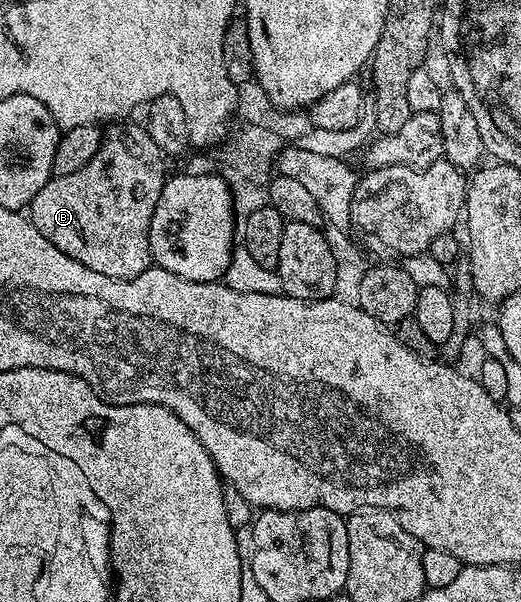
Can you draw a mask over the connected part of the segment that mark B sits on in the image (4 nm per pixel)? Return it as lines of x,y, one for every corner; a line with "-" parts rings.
130,121
107,126
96,157
92,157
84,169
76,169
76,173
51,177
28,208
30,222
48,237
48,241
52,241
52,245
56,245
56,249
60,249
60,253
68,253
72,261
80,261
80,265
88,265
88,269
96,269
96,273
104,273
104,277
113,279
135,279
151,267
152,213
156,213
156,201
160,201
160,193
168,178
168,159
160,145
156,145
145,126
137,127
126,122

